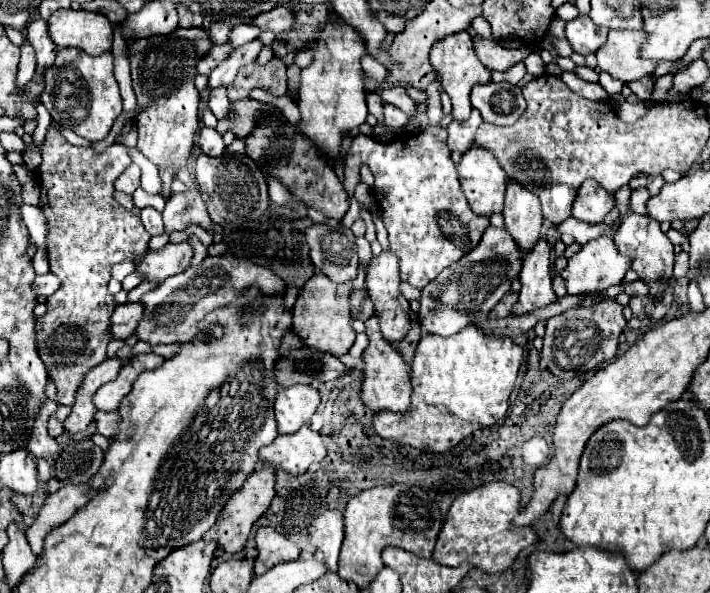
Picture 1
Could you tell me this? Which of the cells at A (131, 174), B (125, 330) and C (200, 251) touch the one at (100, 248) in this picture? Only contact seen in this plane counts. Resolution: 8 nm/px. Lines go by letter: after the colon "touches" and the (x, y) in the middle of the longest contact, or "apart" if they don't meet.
A: touches (117, 177)
B: touches (109, 323)
C: apart

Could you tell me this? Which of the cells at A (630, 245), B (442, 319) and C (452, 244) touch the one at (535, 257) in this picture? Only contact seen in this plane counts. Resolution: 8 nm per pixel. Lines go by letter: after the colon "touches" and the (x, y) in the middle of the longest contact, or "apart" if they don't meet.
A: apart
B: touches (521, 265)
C: apart

